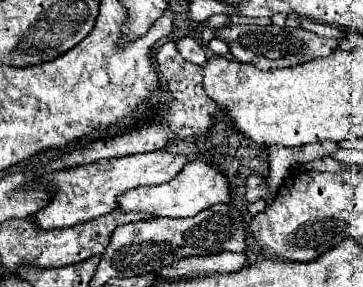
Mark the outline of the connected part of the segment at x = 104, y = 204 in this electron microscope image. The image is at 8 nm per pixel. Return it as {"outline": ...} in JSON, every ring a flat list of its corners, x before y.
{"outline":[[157,150,157,152,101,160,89,166,77,166,77,168,49,174,45,182,51,184,53,188,53,200,35,214,35,222,45,230,67,228,67,226,75,226,81,222,89,222,93,218,99,218,103,214,117,210,119,206,117,198,127,190,133,190,139,186,165,184,173,180,187,162,189,158,183,154,171,154,167,150]]}

